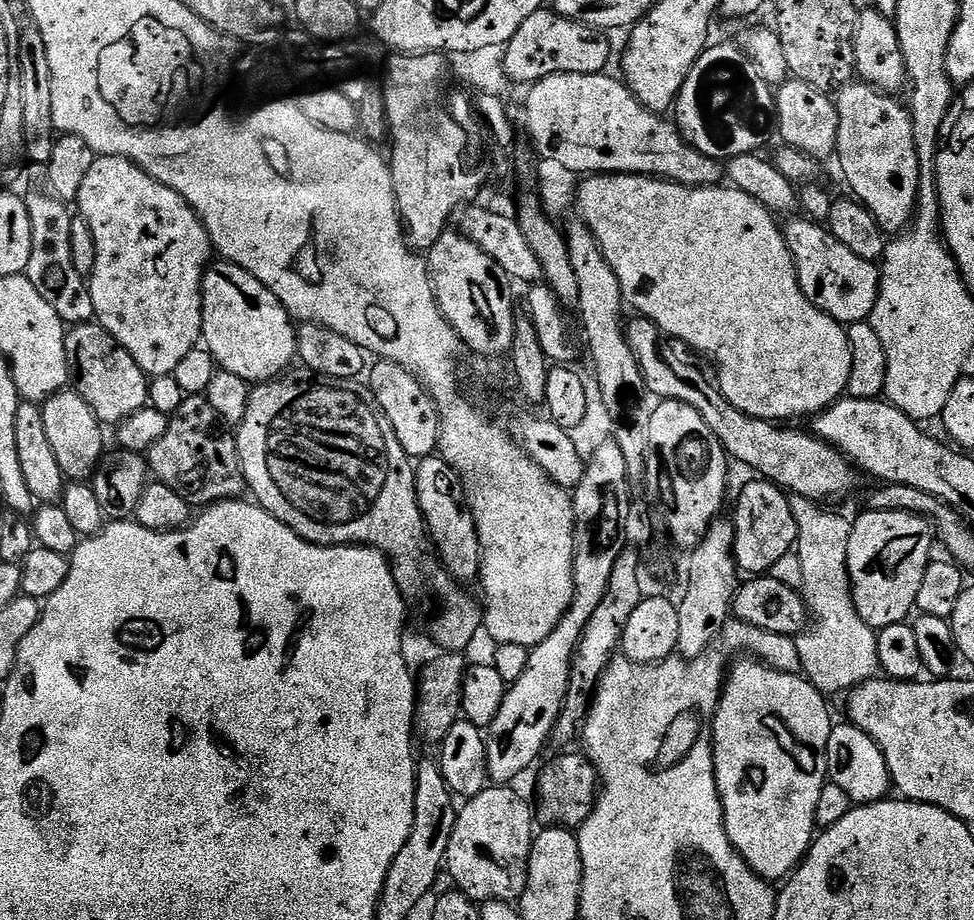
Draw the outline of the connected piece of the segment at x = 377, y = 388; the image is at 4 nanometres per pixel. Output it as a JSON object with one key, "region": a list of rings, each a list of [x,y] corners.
{"region":[[[377,359],[375,363],[367,373],[366,383],[374,398],[378,398],[378,406],[382,406],[386,418],[390,418],[390,426],[394,426],[398,442],[402,442],[402,450],[413,458],[433,455],[440,447],[440,411],[436,399],[410,370],[389,360]]]}

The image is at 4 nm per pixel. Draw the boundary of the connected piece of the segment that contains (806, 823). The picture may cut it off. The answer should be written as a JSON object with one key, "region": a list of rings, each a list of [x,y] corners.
{"region":[[[740,658],[740,660],[731,665],[724,682],[724,692],[718,702],[718,710],[714,714],[712,723],[712,753],[714,754],[714,770],[716,771],[716,785],[720,801],[724,807],[724,825],[726,834],[730,842],[735,846],[737,854],[743,858],[747,864],[761,878],[769,882],[783,881],[791,877],[795,872],[800,861],[812,846],[814,837],[817,835],[816,811],[818,810],[818,798],[822,794],[822,786],[829,783],[827,746],[834,719],[828,713],[828,704],[825,693],[816,689],[810,681],[803,675],[795,672],[779,672],[776,668],[771,668],[755,658]]]}

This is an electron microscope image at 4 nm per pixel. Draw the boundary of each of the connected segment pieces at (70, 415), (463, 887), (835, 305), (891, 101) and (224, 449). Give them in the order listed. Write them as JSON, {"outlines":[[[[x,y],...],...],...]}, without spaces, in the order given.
{"outlines":[[[[75,390],[58,392],[41,407],[50,441],[58,465],[65,479],[75,482],[89,481],[96,473],[104,450],[103,425],[90,406]]],[[[492,784],[467,799],[459,809],[445,856],[446,870],[464,895],[479,903],[517,901],[528,877],[535,817],[528,803],[509,785]]],[[[799,218],[783,225],[784,240],[796,263],[802,294],[810,298],[818,310],[845,326],[862,324],[871,317],[874,302],[880,293],[880,269],[873,261],[858,258],[823,223],[811,218]]],[[[853,82],[835,93],[836,109],[840,115],[838,122],[838,142],[835,155],[840,156],[840,172],[846,183],[852,187],[851,195],[869,208],[882,226],[885,234],[899,234],[911,225],[916,211],[920,163],[918,150],[914,146],[912,114],[907,107],[899,104],[895,95],[882,92],[865,82]]],[[[185,395],[184,401],[178,410],[170,416],[166,426],[166,434],[154,442],[154,446],[146,453],[146,459],[151,472],[159,483],[165,484],[181,495],[191,506],[207,506],[221,504],[223,500],[238,500],[245,495],[248,483],[242,470],[242,462],[238,458],[238,446],[236,437],[231,431],[222,427],[219,414],[210,406],[207,395]]]]}

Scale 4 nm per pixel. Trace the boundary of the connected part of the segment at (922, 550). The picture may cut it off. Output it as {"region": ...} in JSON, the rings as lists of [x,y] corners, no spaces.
{"region":[[[869,512],[855,517],[848,536],[848,576],[852,580],[852,601],[862,618],[874,630],[905,623],[913,615],[922,574],[933,559],[934,528],[925,517],[913,512]]]}

